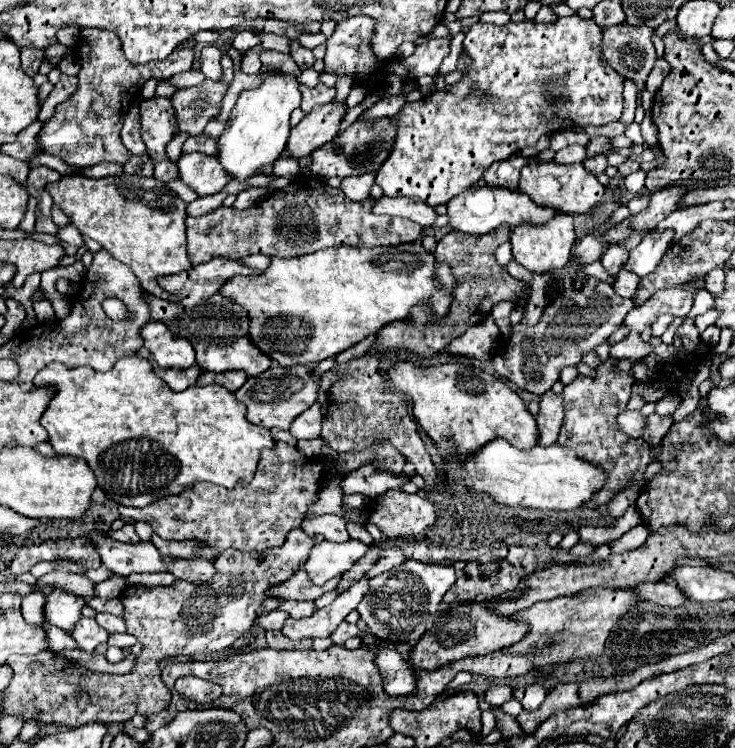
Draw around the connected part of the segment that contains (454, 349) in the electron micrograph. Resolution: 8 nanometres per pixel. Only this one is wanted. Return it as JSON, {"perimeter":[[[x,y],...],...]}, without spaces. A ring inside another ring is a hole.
{"perimeter":[[[491,317],[485,321],[473,325],[465,335],[453,339],[447,345],[447,351],[453,355],[467,355],[467,357],[477,357],[477,359],[487,359],[491,355],[491,350],[495,347],[500,337],[499,327]]]}

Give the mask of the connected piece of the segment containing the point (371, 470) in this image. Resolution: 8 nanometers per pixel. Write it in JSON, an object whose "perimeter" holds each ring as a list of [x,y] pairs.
{"perimeter":[[[363,465],[363,467],[343,475],[339,481],[343,495],[365,493],[371,499],[389,491],[389,489],[397,489],[403,483],[405,483],[403,477],[393,475],[389,471],[383,471],[383,469],[375,469],[373,465]]]}

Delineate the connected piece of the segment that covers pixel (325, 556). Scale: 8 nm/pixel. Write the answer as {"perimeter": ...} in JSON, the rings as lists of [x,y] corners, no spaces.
{"perimeter":[[[349,539],[345,543],[321,541],[321,545],[317,545],[313,553],[309,553],[305,571],[315,585],[323,585],[325,581],[341,577],[345,571],[349,571],[367,553],[367,549],[369,545],[357,539]]]}

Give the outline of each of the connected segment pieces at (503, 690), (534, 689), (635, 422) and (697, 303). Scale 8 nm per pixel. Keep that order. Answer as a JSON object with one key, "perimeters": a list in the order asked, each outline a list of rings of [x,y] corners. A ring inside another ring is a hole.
{"perimeters":[[[[491,685],[485,693],[485,701],[493,707],[501,707],[511,697],[511,693],[513,693],[513,687],[509,687],[509,685],[501,685],[501,687]]],[[[531,683],[531,685],[525,689],[525,697],[521,699],[523,709],[525,709],[525,711],[533,711],[533,709],[537,709],[537,707],[543,703],[545,695],[547,695],[547,691],[545,691],[543,685],[539,685],[539,683]]],[[[623,411],[617,415],[617,425],[629,437],[641,437],[641,429],[645,425],[645,417],[639,411]]],[[[706,289],[699,290],[694,298],[691,311],[686,318],[694,319],[698,315],[704,314],[714,305],[714,298]]]]}

